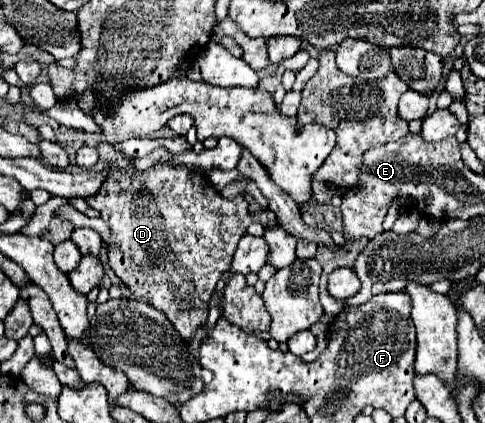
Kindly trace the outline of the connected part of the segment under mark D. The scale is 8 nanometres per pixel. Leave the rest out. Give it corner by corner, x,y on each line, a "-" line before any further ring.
101,143
101,159
107,161
109,177
103,187
85,201
89,207
101,213
101,219
109,223
109,267
133,295
163,311
169,323
177,329
179,337
191,343
195,331
201,329
207,321
209,299
213,295
215,283
229,269
229,261
233,261
237,241
247,233
247,227
251,223
267,225
269,221
275,221
275,213
269,209
251,213
243,195
237,195
233,199
221,197
221,193
211,185
207,173
193,171
185,165
163,161
137,173
133,169
133,157
123,155
109,143

